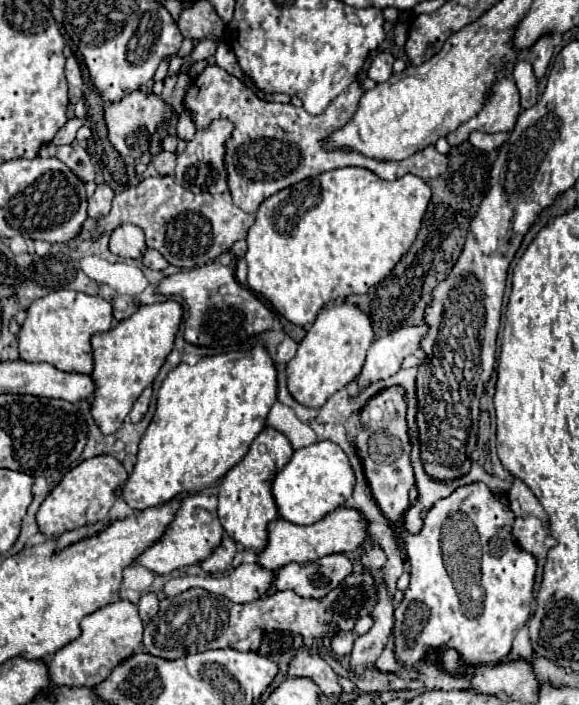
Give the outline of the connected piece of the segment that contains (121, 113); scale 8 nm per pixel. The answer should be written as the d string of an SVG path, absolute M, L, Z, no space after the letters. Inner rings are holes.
M186 73L178 75L176 87L174 87L174 97L172 103L164 103L158 95L154 93L144 93L144 91L132 91L128 93L120 103L110 103L104 107L104 117L108 125L108 139L114 145L114 149L124 157L124 159L134 159L138 161L142 153L148 151L150 139L164 119L168 119L172 113L182 113L184 111L184 93L190 85L190 77Z

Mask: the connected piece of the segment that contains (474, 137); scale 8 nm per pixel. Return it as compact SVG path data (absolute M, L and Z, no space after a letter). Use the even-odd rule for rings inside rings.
M472 131L470 137L468 137L468 141L470 141L476 149L492 151L492 149L496 149L496 147L500 147L500 145L504 143L506 135L508 135L508 133L492 133L492 135L488 135L488 133L480 133L480 131Z

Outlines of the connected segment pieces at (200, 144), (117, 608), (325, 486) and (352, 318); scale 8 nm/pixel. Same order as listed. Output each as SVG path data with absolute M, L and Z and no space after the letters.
M214 121L208 129L196 131L196 137L188 143L186 151L178 155L176 181L192 193L224 193L228 191L226 167L224 167L224 143L230 137L234 125L230 121Z
M118 599L88 617L82 619L82 635L64 645L60 651L48 657L48 669L50 669L50 679L54 685L76 685L76 687L94 687L102 683L112 669L122 663L126 657L134 655L142 643L142 633L144 625L142 619L138 617L138 609L134 603Z
M318 441L310 447L294 451L290 463L276 475L272 493L280 511L280 517L296 525L312 525L324 515L342 507L352 495L356 475L344 449L332 441Z
M342 301L324 307L306 337L300 341L294 359L290 359L286 365L288 389L292 397L306 407L322 407L332 393L354 381L364 365L366 351L372 341L372 321L356 305Z

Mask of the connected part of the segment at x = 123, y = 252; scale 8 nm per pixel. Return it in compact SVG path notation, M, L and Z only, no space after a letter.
M120 225L110 233L110 251L118 257L140 259L146 251L144 231L136 225Z

